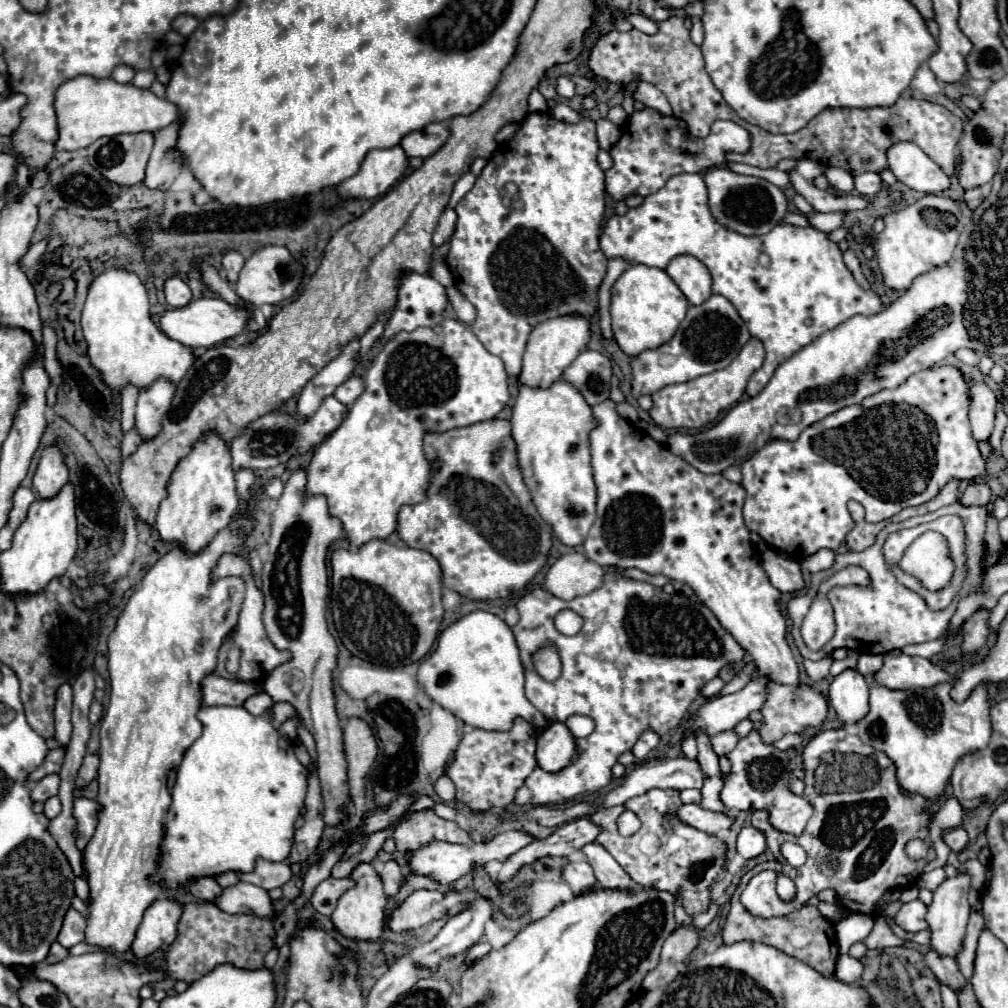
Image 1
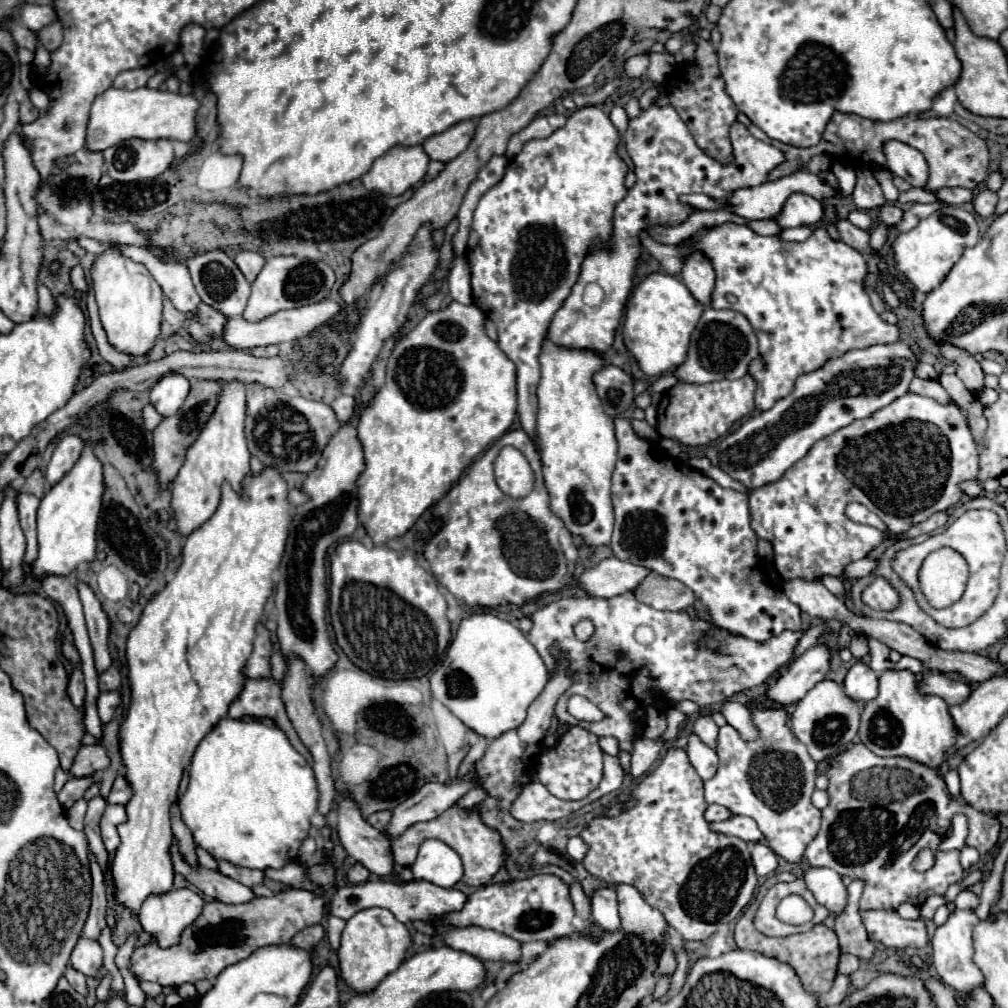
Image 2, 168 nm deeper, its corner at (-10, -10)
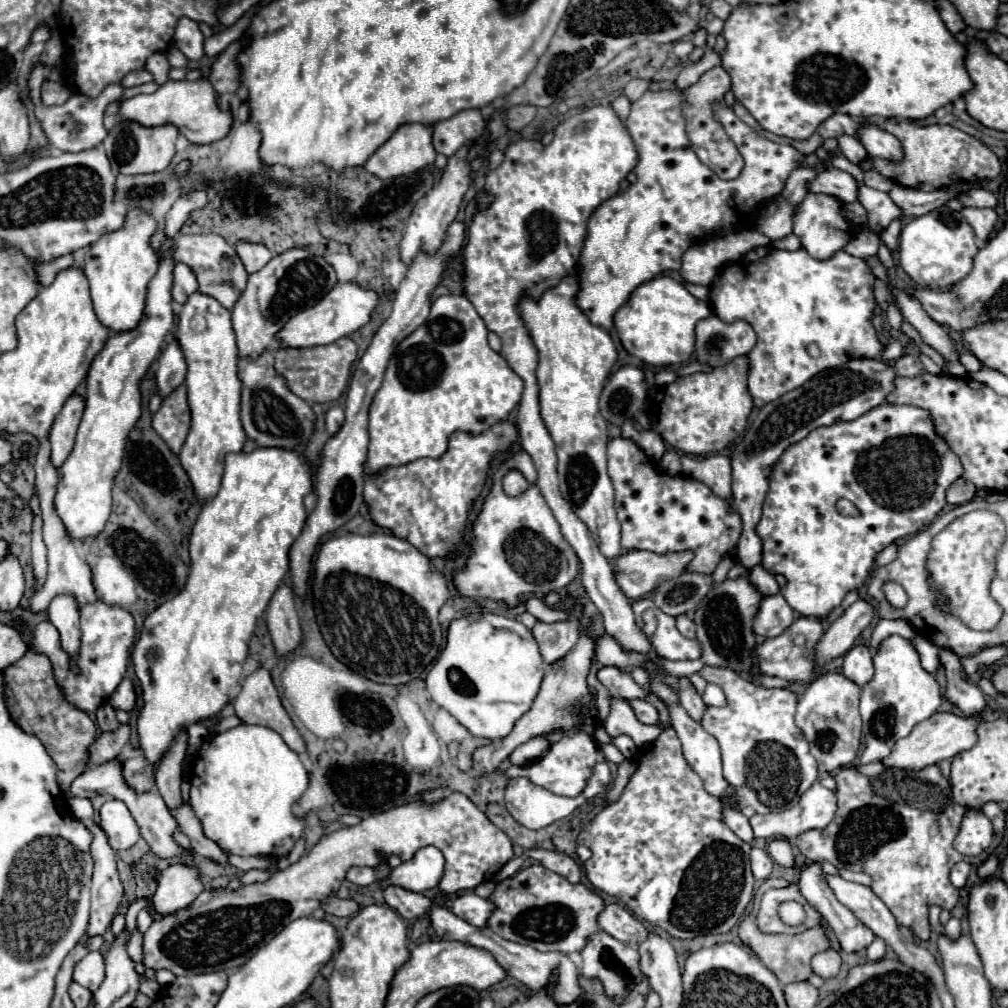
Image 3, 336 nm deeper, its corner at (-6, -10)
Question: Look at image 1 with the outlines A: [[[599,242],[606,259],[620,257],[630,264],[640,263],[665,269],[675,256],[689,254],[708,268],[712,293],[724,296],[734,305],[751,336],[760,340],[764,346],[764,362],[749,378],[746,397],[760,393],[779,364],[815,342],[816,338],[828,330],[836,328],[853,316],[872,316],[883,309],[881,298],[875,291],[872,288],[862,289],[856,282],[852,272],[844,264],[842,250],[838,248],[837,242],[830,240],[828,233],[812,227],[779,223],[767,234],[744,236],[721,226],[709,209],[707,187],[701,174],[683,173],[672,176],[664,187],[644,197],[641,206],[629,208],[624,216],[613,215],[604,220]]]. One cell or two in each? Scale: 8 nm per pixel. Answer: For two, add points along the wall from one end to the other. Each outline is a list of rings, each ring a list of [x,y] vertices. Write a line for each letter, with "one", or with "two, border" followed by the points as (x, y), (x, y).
A: one

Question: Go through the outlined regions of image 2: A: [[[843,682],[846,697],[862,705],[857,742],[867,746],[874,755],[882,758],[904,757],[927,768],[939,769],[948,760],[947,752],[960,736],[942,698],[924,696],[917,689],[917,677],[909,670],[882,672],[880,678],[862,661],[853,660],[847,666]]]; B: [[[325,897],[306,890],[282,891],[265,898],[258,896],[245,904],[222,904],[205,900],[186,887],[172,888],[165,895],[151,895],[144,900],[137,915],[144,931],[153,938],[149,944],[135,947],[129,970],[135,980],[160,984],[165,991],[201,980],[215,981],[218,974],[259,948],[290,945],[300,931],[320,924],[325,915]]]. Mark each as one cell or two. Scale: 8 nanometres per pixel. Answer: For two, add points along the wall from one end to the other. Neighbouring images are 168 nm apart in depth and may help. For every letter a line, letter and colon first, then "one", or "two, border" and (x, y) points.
A: two, border (879, 678), (878, 693), (862, 706)
B: two, border (206, 902), (197, 918), (181, 933), (178, 943), (169, 947), (160, 947), (153, 938)

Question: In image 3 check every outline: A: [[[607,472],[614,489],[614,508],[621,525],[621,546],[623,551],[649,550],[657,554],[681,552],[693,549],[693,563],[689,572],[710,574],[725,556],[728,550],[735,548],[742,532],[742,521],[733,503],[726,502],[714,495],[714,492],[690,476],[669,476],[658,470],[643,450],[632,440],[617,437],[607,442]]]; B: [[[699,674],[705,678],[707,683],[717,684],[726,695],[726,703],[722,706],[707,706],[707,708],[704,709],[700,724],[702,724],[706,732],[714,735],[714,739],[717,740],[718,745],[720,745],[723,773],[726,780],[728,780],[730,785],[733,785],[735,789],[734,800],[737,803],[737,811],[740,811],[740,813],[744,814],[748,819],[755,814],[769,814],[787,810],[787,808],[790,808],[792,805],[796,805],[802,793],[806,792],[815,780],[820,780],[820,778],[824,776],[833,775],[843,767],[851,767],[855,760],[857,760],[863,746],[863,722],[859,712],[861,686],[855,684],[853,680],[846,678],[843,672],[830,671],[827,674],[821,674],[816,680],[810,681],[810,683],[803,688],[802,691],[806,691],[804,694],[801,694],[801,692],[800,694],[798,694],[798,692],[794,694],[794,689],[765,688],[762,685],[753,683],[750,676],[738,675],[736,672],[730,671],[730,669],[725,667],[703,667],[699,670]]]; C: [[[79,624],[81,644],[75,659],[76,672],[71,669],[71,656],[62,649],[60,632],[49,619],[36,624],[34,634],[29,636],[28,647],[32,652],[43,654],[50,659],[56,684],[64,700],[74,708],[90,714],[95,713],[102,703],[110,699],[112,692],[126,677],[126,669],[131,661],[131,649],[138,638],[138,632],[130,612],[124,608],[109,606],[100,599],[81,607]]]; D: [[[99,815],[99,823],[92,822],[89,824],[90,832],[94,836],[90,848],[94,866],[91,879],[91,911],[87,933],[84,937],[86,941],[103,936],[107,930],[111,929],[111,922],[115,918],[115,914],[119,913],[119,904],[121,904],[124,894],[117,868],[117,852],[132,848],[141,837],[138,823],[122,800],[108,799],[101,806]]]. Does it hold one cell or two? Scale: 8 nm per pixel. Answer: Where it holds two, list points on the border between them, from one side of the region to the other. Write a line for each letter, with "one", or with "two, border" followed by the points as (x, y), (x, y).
A: one
B: two, border (798, 694), (794, 721), (808, 742), (809, 752), (814, 758), (818, 773), (821, 776)
C: one
D: two, border (99, 823), (98, 825), (105, 833), (110, 847), (116, 853)

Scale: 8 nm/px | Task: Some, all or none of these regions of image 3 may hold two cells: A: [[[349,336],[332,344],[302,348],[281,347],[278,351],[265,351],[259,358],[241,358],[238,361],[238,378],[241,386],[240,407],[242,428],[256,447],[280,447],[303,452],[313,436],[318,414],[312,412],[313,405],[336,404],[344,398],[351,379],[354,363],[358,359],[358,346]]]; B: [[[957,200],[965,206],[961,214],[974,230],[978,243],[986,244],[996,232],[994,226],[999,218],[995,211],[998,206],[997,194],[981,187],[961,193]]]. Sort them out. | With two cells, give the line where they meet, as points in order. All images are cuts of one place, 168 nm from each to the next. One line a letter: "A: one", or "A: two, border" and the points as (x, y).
A: two, border (274, 352), (274, 368), (286, 380), (287, 386), (304, 400), (313, 404)
B: two, border (965, 207), (991, 207), (994, 209)

